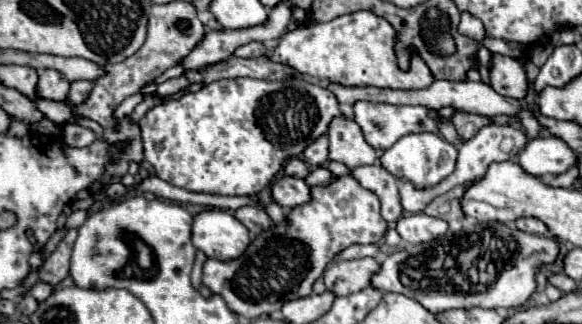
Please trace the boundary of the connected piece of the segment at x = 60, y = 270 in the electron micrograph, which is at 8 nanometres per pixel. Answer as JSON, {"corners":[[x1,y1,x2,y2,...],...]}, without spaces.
{"corners":[[67,230,57,248,43,260,39,266,39,280,51,286,59,284,69,274,69,258,73,250,73,242,77,238,77,230]]}

